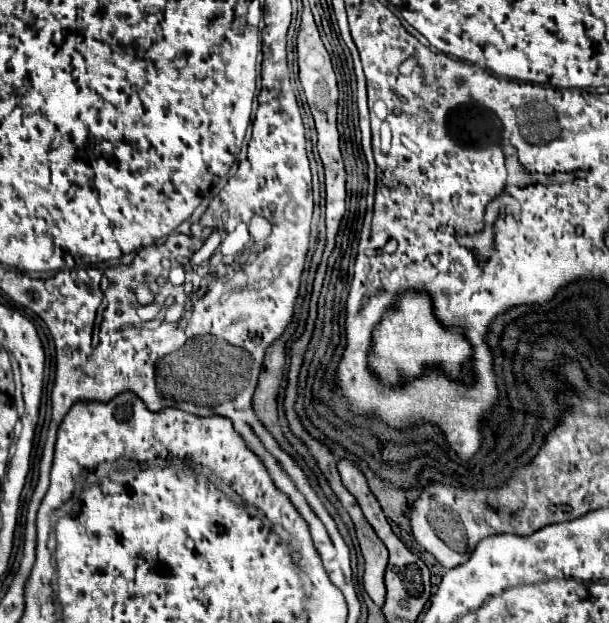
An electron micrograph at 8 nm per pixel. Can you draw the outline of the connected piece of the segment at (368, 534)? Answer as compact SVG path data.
M363 514L351 516L355 522L359 546L365 556L365 576L363 576L363 588L371 596L371 600L379 606L385 602L385 568L387 568L387 552L381 538L375 536L373 526L365 520Z

